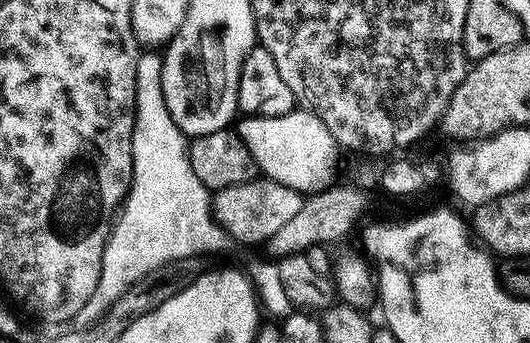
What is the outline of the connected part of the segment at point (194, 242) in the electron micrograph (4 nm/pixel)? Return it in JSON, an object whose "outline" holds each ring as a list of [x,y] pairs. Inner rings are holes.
{"outline":[[[147,49],[142,52],[139,56],[139,60],[135,62],[135,93],[133,96],[133,126],[129,132],[129,152],[131,151],[131,183],[129,179],[129,186],[126,188],[125,191],[125,198],[122,200],[121,206],[123,205],[123,212],[119,215],[119,220],[114,220],[113,226],[110,228],[109,234],[107,236],[107,243],[103,246],[103,260],[99,265],[99,280],[97,281],[97,287],[93,289],[93,295],[89,297],[89,301],[85,301],[85,305],[81,309],[81,313],[77,317],[78,322],[87,323],[86,325],[94,324],[96,321],[102,319],[103,315],[108,311],[108,309],[113,305],[113,301],[117,301],[117,297],[121,297],[121,293],[125,293],[125,289],[129,289],[134,285],[134,283],[138,283],[141,277],[145,277],[149,273],[153,273],[154,271],[159,270],[161,267],[165,267],[168,265],[175,265],[178,264],[180,261],[178,259],[191,259],[194,255],[207,255],[210,251],[227,251],[230,247],[233,247],[233,240],[223,232],[223,228],[219,226],[218,223],[215,222],[213,218],[213,199],[212,196],[209,194],[208,189],[205,185],[201,185],[201,181],[197,181],[197,175],[193,173],[193,169],[189,165],[189,157],[187,156],[187,148],[189,146],[188,140],[185,138],[182,131],[179,130],[179,127],[176,126],[175,122],[173,121],[171,114],[167,112],[167,106],[165,105],[165,97],[163,96],[163,86],[161,85],[161,73],[163,72],[163,61],[162,58],[158,54],[154,55],[154,50]]]}

